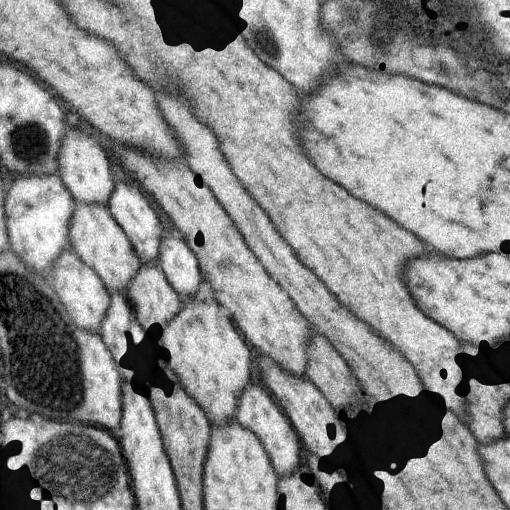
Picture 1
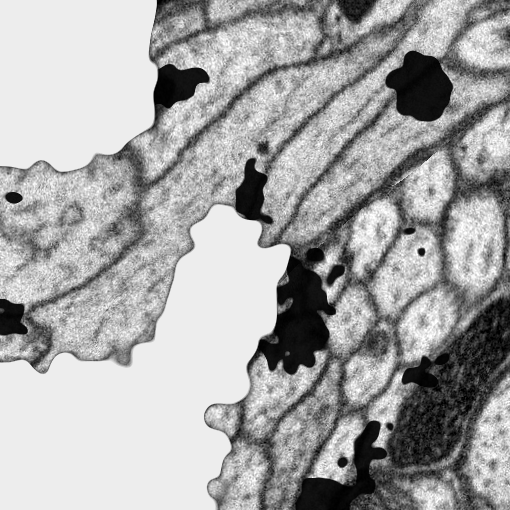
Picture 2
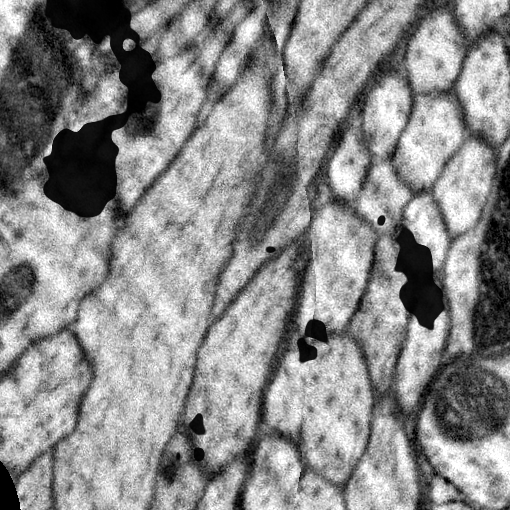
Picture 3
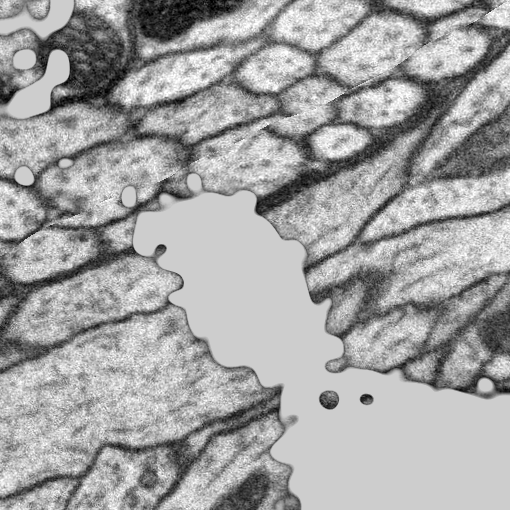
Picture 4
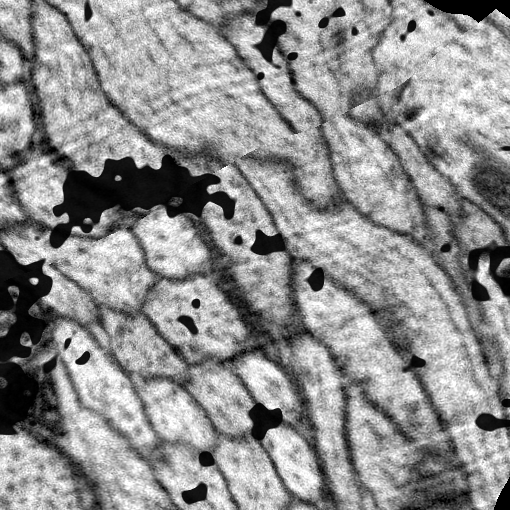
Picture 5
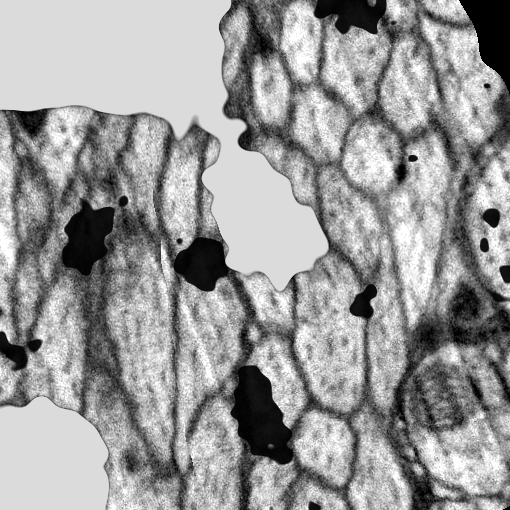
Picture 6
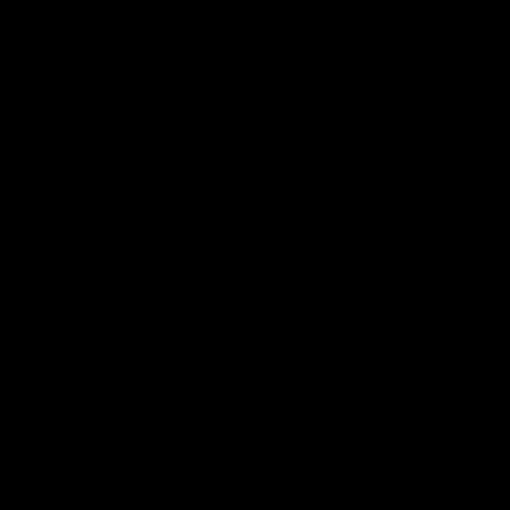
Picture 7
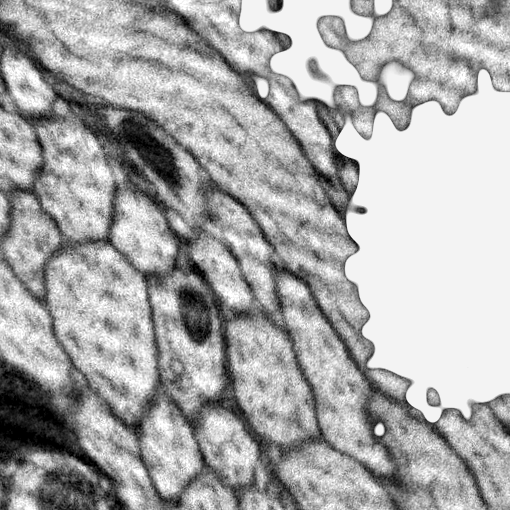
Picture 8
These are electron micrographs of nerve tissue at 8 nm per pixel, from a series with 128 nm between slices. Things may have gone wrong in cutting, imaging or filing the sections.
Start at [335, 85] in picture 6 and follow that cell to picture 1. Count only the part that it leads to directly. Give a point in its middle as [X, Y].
[95, 238]

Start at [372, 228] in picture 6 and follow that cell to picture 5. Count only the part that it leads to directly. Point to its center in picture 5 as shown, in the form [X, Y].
[137, 346]

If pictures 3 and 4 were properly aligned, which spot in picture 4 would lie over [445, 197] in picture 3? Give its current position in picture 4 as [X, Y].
[285, 55]

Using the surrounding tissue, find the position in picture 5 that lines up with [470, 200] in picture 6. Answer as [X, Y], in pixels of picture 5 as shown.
[74, 457]

